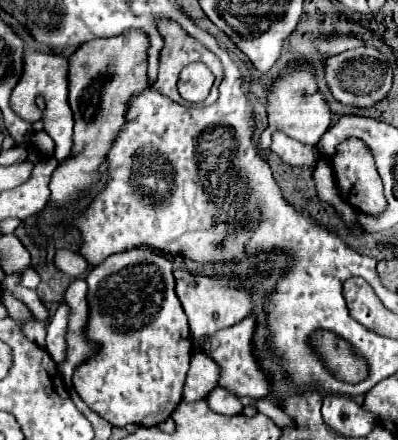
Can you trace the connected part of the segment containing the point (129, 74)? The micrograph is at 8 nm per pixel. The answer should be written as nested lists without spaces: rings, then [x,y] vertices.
[[[141,29],[125,31],[117,37],[95,39],[79,47],[69,57],[69,103],[75,117],[73,151],[65,163],[53,171],[49,189],[49,207],[69,207],[79,201],[87,189],[99,181],[99,165],[107,161],[107,153],[125,123],[129,103],[149,83],[147,79],[147,49],[149,39]]]

